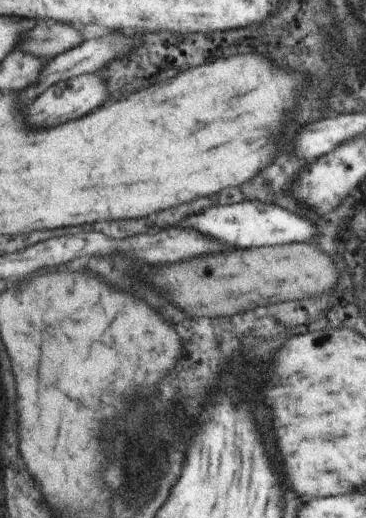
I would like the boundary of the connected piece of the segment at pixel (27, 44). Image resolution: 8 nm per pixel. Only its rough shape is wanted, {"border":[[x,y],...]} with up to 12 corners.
{"border":[[38,25],[22,51],[51,60],[82,43],[68,25]]}

